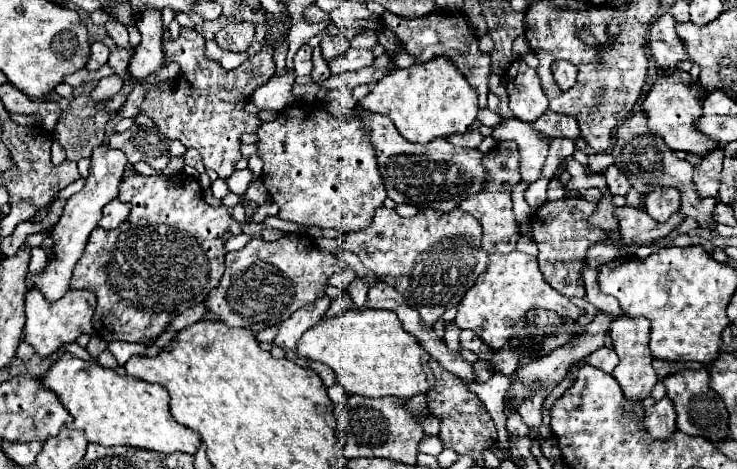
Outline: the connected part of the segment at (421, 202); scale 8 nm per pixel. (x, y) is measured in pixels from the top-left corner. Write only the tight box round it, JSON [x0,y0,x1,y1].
[362,113,486,211]

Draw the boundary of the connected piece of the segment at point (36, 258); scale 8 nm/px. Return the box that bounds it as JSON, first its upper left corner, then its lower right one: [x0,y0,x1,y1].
[26,247,48,281]

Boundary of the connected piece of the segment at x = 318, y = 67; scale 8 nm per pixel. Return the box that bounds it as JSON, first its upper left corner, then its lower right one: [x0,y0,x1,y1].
[312,46,332,83]

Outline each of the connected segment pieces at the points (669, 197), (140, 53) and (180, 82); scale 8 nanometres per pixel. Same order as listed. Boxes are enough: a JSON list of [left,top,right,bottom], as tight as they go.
[[648,187,680,223],[130,9,162,83],[140,29,276,179]]

